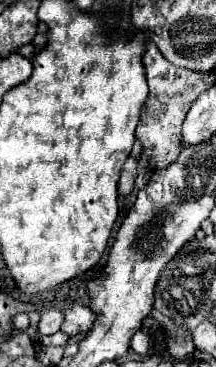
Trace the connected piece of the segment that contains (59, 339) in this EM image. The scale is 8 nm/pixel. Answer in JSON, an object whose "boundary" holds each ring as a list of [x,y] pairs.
{"boundary":[[[56,332],[56,334],[44,336],[44,338],[40,338],[40,340],[42,340],[44,346],[66,346],[68,340],[70,340],[70,336],[66,336],[64,332]]]}

